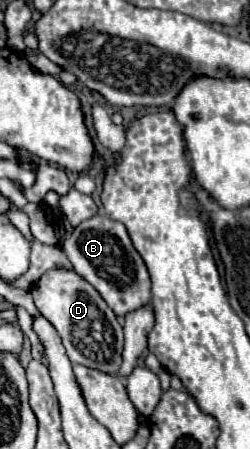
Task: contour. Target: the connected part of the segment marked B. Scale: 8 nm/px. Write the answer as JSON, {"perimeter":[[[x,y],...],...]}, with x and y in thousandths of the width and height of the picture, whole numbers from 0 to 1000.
{"perimeter":[[[372,481],[324,494],[284,530],[252,535],[252,557],[276,570],[292,601],[348,619],[348,628],[364,628],[380,646],[396,646],[404,664],[468,704],[500,704],[508,695],[532,695],[596,673],[604,628],[580,584],[532,552],[508,508],[484,494],[460,494],[428,481]]]}

